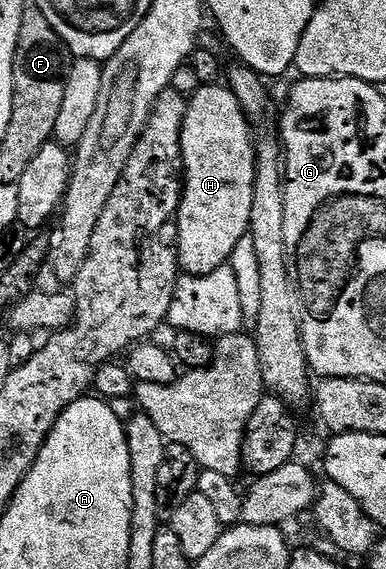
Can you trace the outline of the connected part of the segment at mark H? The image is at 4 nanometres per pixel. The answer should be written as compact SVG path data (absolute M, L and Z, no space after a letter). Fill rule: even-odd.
M224 84L202 85L198 93L194 93L189 106L187 107L187 115L183 123L183 131L181 132L181 160L183 162L183 188L181 190L181 205L177 209L177 240L175 248L177 250L177 259L180 268L184 270L190 277L198 277L199 275L207 275L211 271L215 271L219 266L228 262L229 256L235 251L235 247L239 243L239 239L243 239L249 232L249 220L251 219L251 199L253 198L253 188L255 187L255 159L257 151L255 148L255 133L249 130L251 125L250 118L245 116L241 110L236 95L229 90Z

